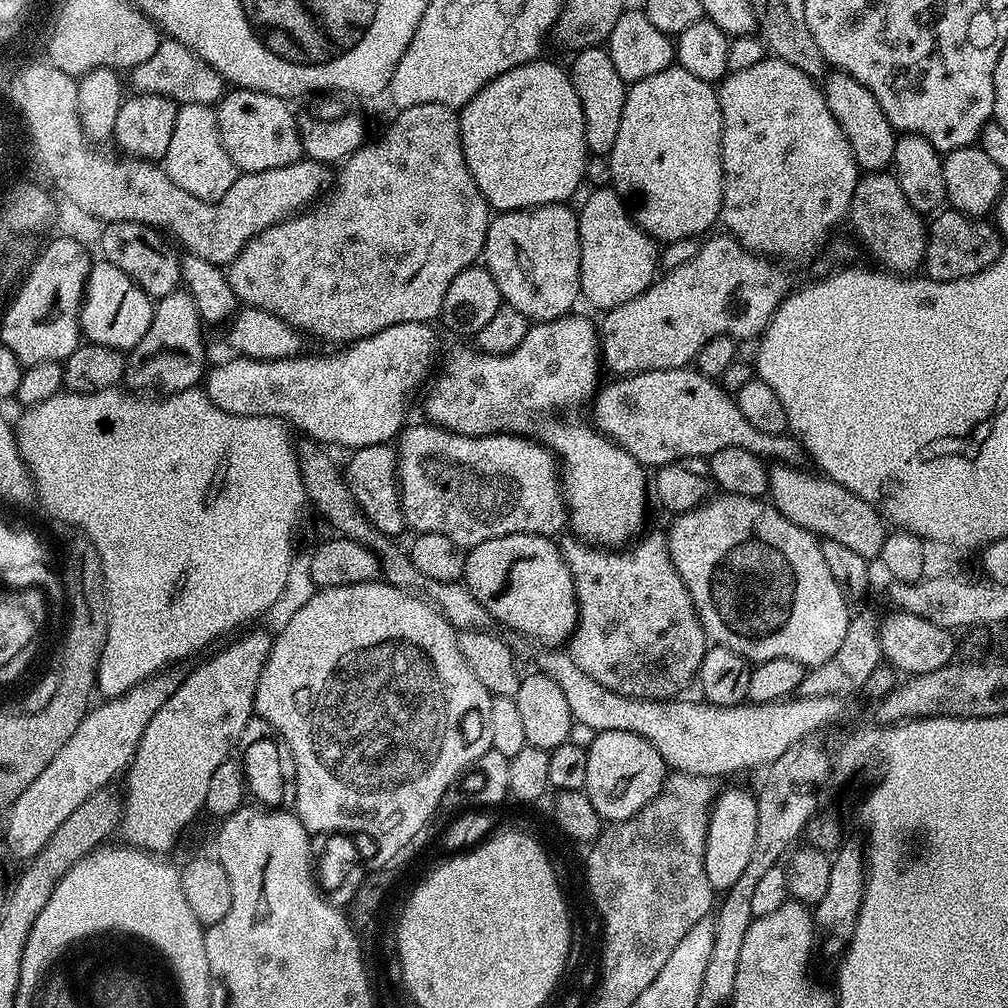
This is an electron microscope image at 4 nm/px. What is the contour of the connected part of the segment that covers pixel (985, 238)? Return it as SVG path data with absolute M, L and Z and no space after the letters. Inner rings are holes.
M940 210L931 217L927 229L928 241L922 265L923 275L927 279L954 282L958 278L970 278L985 272L1000 258L1002 237L995 223L987 219L973 218L955 210Z

